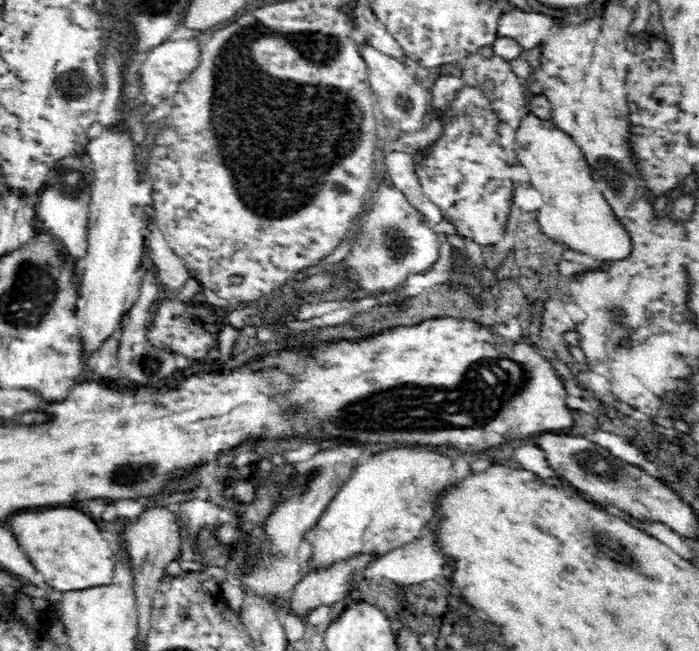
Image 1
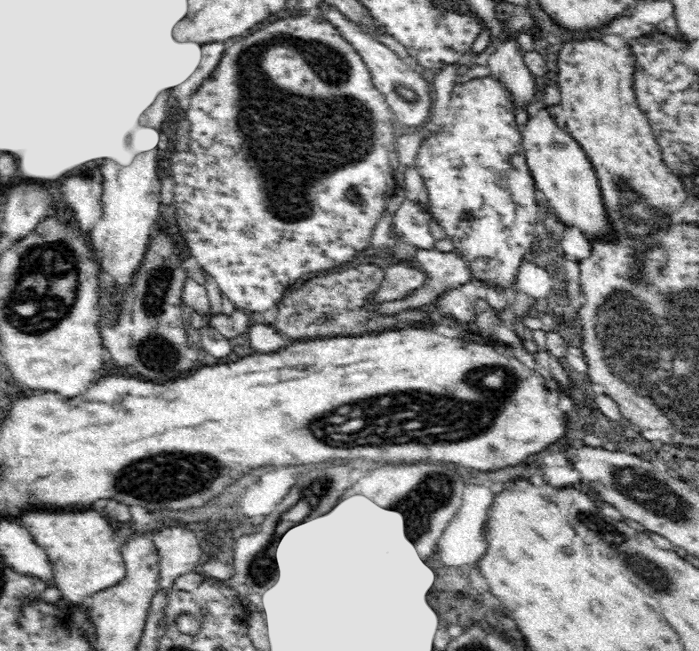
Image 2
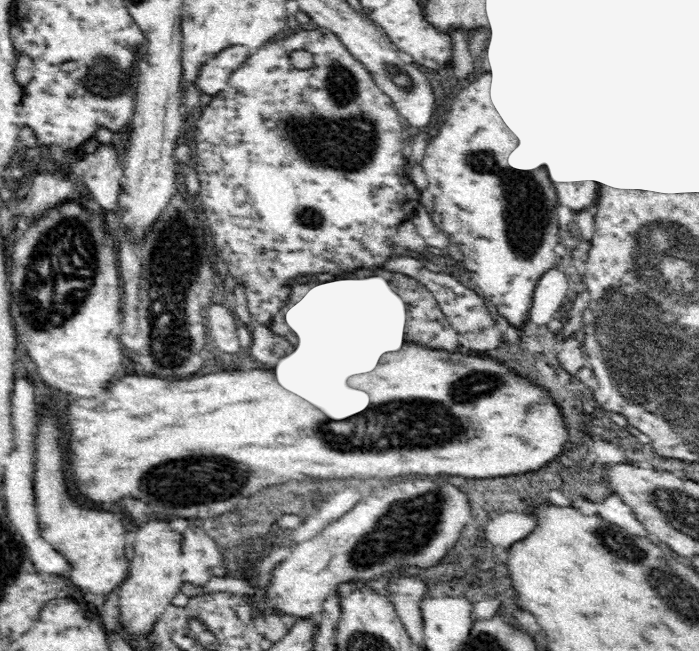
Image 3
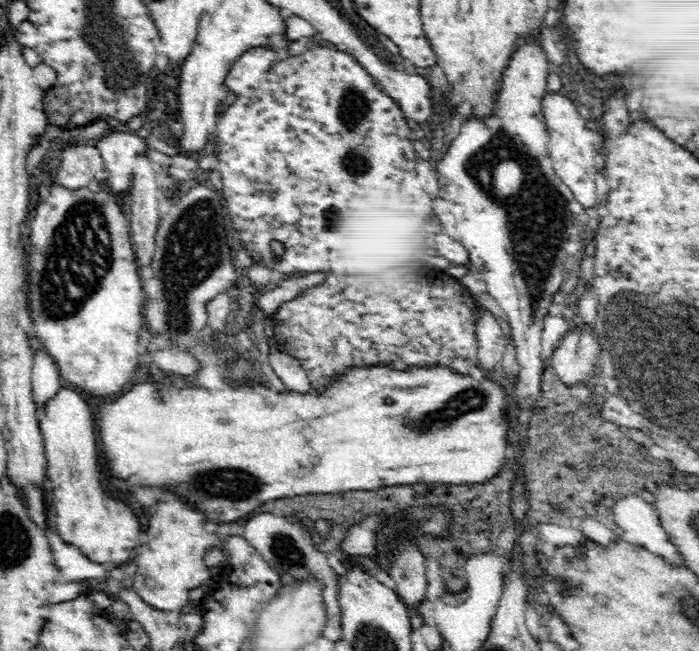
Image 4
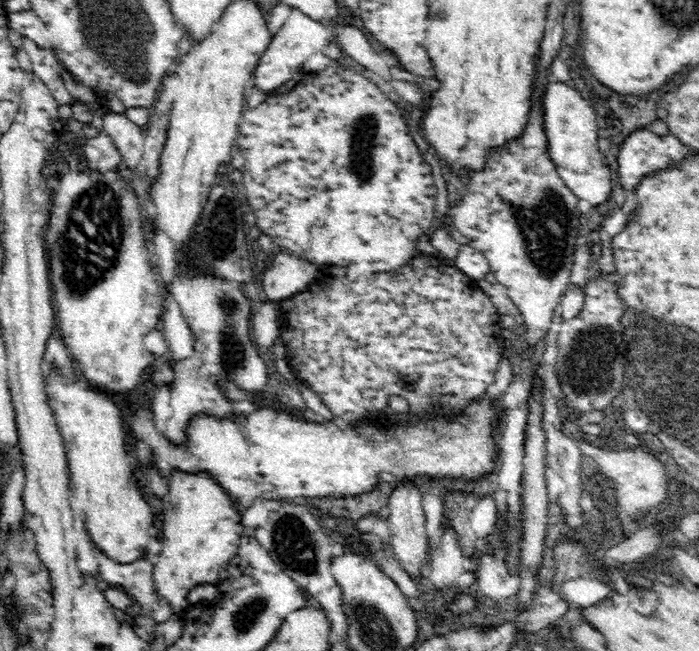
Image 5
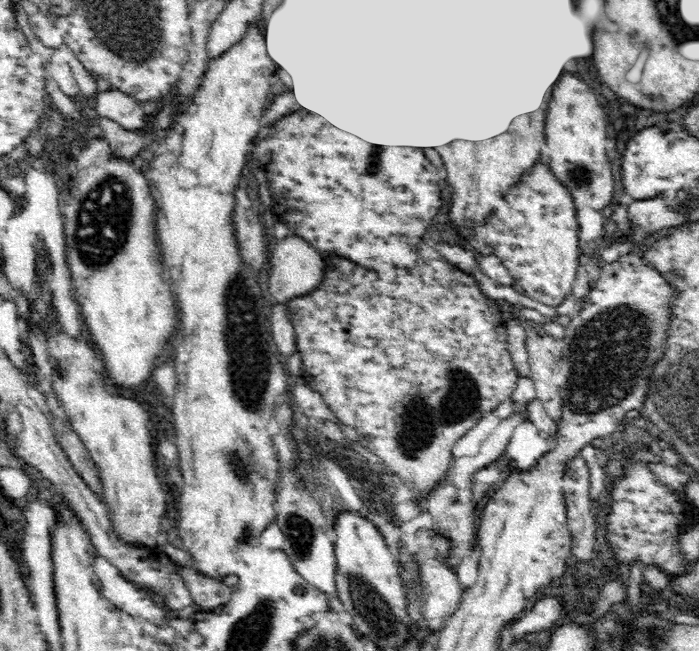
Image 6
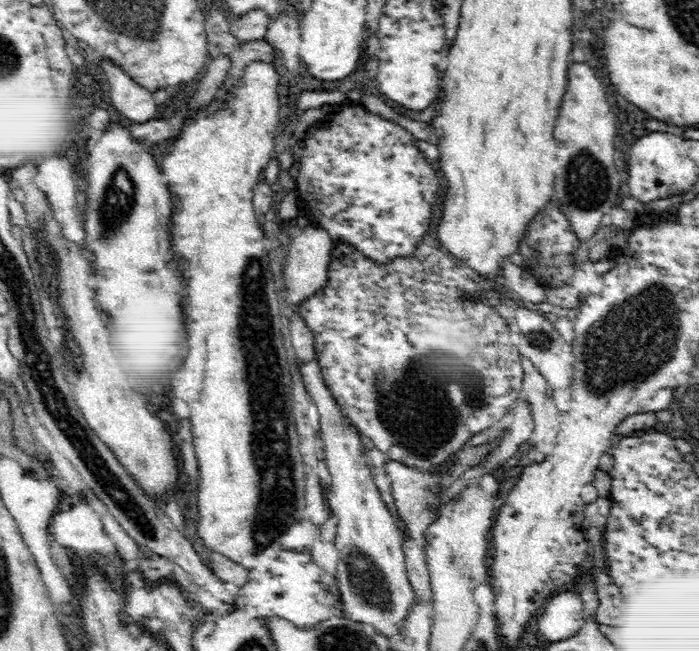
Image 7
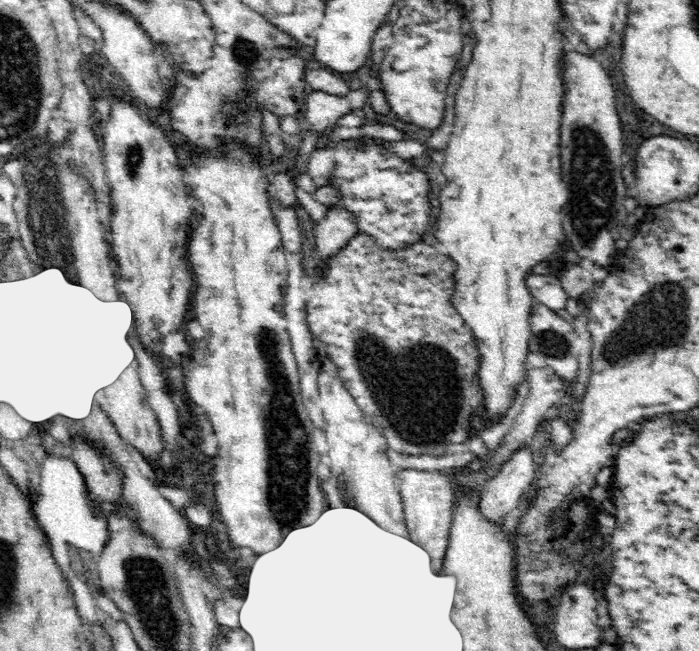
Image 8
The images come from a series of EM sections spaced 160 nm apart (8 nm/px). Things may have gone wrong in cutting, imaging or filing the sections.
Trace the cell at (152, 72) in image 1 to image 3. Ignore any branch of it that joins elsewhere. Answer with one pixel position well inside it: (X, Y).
(214, 75)

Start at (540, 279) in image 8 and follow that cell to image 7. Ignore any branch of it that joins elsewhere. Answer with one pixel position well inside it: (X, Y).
(532, 291)

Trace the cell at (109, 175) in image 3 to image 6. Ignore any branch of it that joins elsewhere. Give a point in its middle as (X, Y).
(114, 105)

